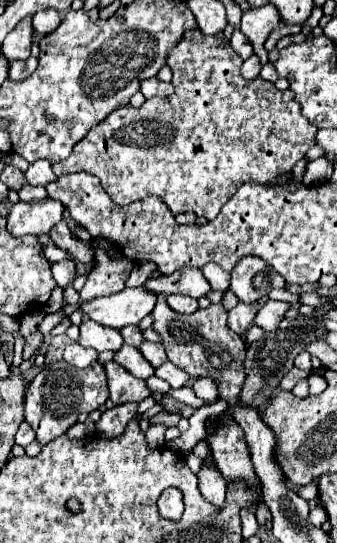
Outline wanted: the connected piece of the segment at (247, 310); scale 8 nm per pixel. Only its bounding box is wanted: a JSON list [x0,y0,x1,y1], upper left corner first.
[228,297,266,335]

